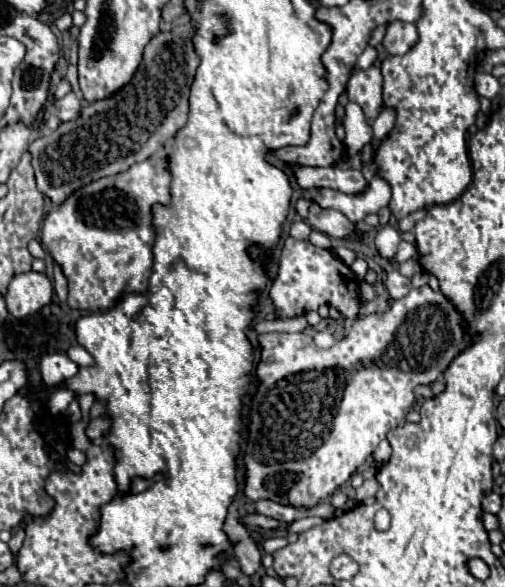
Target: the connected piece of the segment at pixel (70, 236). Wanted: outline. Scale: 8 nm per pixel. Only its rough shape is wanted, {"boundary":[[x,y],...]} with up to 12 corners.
{"boundary":[[167,154],[53,208],[41,244],[69,306],[143,294]]}

